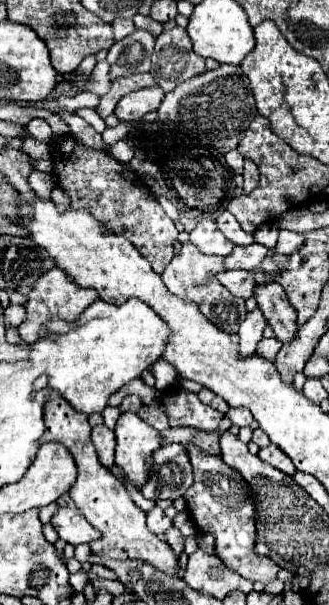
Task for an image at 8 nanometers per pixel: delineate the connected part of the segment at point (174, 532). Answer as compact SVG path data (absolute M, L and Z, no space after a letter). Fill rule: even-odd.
M171 527L167 533L165 533L165 541L171 545L171 549L173 549L173 553L179 557L181 553L183 553L183 549L185 549L185 537L181 535L181 531L177 529L177 527Z

